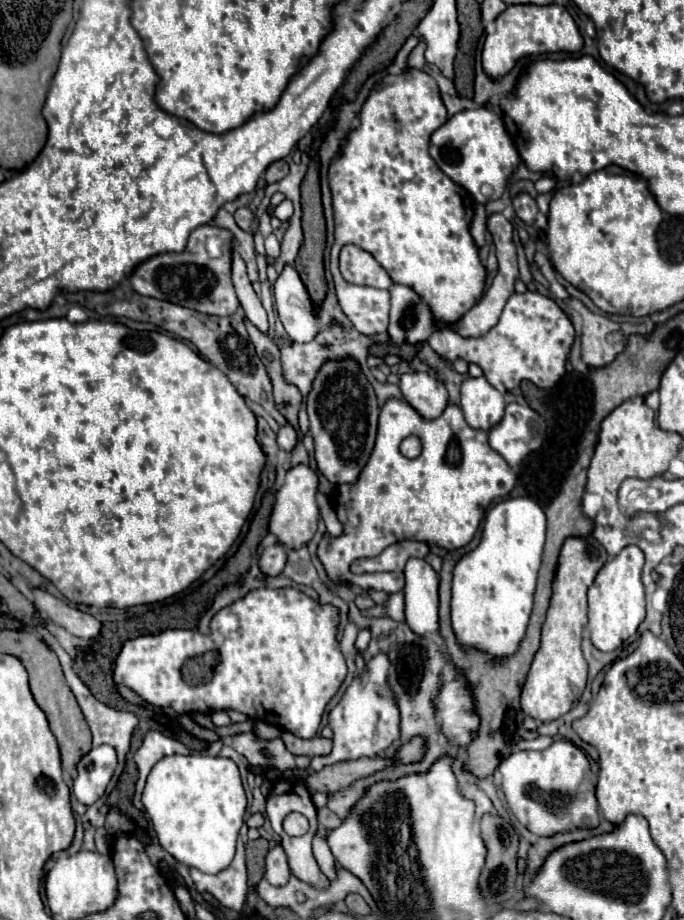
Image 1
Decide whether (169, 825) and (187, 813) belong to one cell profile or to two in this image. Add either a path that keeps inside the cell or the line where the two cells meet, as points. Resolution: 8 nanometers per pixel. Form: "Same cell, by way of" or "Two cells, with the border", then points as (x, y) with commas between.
Same cell, by way of (176, 816)

